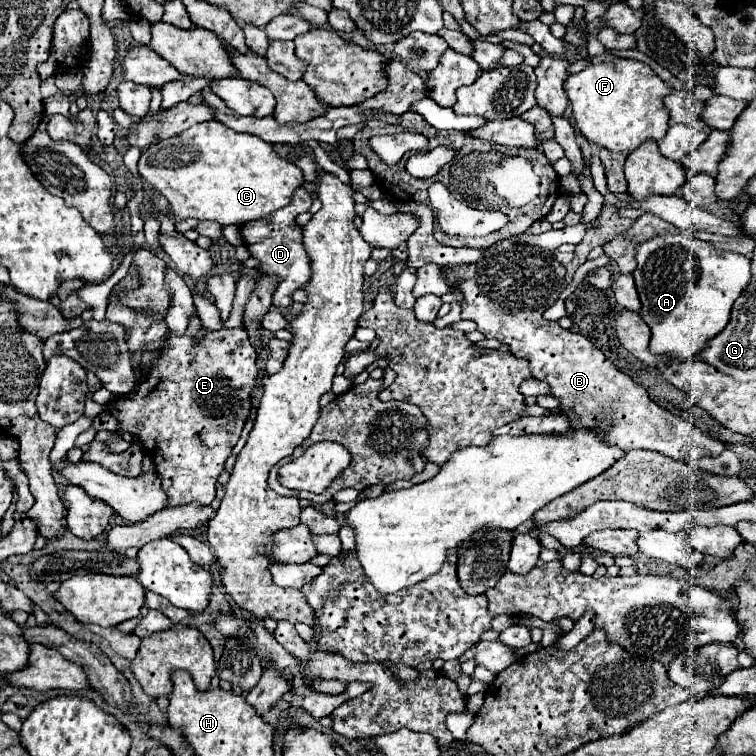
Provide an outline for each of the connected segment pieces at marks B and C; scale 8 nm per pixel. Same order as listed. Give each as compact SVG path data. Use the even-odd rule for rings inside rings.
M502 240L490 246L480 262L466 264L466 266L454 266L444 268L448 282L456 282L458 290L464 294L462 302L462 318L474 320L478 324L478 330L486 338L496 338L502 344L510 346L510 352L518 358L526 358L530 362L530 372L536 380L544 380L550 384L550 394L562 400L562 412L566 412L572 420L572 426L584 426L584 428L600 428L602 438L618 446L620 450L628 452L634 448L642 450L654 450L660 452L672 460L684 460L684 462L696 462L702 456L720 456L726 450L726 444L720 440L710 438L696 426L692 426L686 418L674 416L668 410L654 404L646 390L632 382L630 376L622 374L614 368L614 364L582 334L564 330L558 322L544 320L542 312L554 304L554 300L560 296L560 290L564 286L564 266L552 260L552 252L520 244L514 240Z
M218 120L196 124L144 150L138 160L138 174L168 198L174 220L192 216L216 220L222 226L240 226L284 208L290 204L292 192L304 182L302 170L280 158L272 144L252 134L234 132Z

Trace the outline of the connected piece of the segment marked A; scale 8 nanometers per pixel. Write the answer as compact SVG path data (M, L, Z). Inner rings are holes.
M660 232L650 240L636 244L634 258L636 270L632 272L632 276L642 300L642 320L652 330L650 350L654 354L672 354L674 360L698 358L704 342L714 338L728 324L732 304L736 302L736 298L740 298L750 282L750 260L736 252L718 250L712 242L676 232Z

